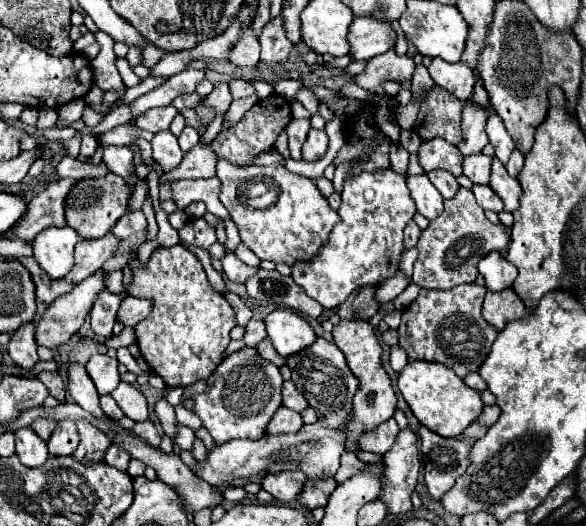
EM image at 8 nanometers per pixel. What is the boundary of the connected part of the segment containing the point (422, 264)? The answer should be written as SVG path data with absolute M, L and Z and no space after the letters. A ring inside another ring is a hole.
M461 188L455 198L445 200L445 210L441 216L429 222L429 226L421 232L421 238L417 242L419 256L413 266L413 278L411 282L419 288L439 288L439 290L451 290L457 284L475 282L479 276L477 264L481 258L485 258L489 252L505 250L511 242L511 234L505 230L505 226L491 224L483 208L475 202L475 196L471 190Z

